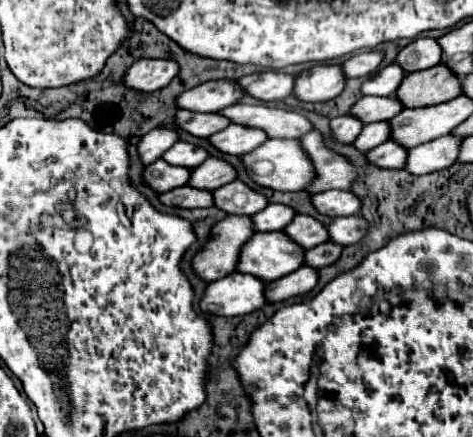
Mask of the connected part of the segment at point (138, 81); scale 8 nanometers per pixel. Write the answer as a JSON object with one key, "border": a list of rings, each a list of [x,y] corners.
{"border":[[[141,58],[125,74],[125,86],[139,92],[155,92],[165,88],[179,74],[179,64],[167,58]]]}

